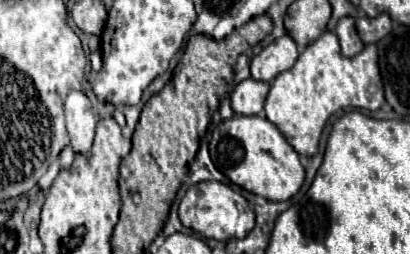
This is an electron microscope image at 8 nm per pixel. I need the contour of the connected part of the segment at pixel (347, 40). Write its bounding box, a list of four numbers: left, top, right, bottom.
[336,16,364,58]

